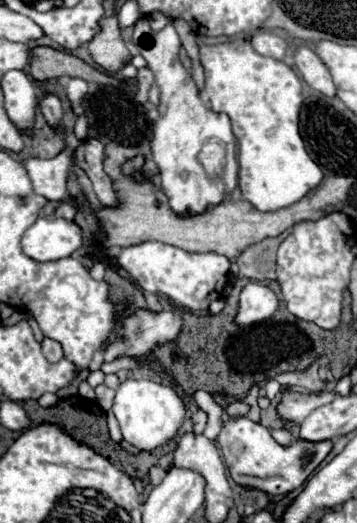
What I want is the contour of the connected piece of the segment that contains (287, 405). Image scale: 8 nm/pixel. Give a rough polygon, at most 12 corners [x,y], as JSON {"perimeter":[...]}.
{"perimeter":[[332,391],[318,395],[286,393],[278,405],[284,419],[302,423],[316,407],[332,401]]}

